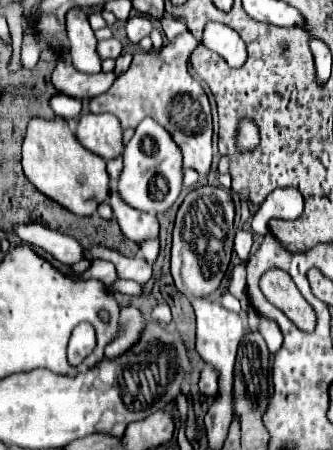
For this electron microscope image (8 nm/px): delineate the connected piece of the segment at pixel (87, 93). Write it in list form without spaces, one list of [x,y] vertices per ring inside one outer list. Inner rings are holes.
[[[61,54],[61,62],[57,62],[55,70],[53,70],[53,76],[51,76],[51,82],[53,86],[67,94],[67,96],[73,96],[73,98],[93,98],[93,96],[99,96],[103,92],[107,92],[111,88],[115,80],[115,74],[109,72],[99,72],[99,74],[93,74],[93,76],[87,76],[79,70],[75,70],[71,66],[71,60],[69,60],[69,54]]]

